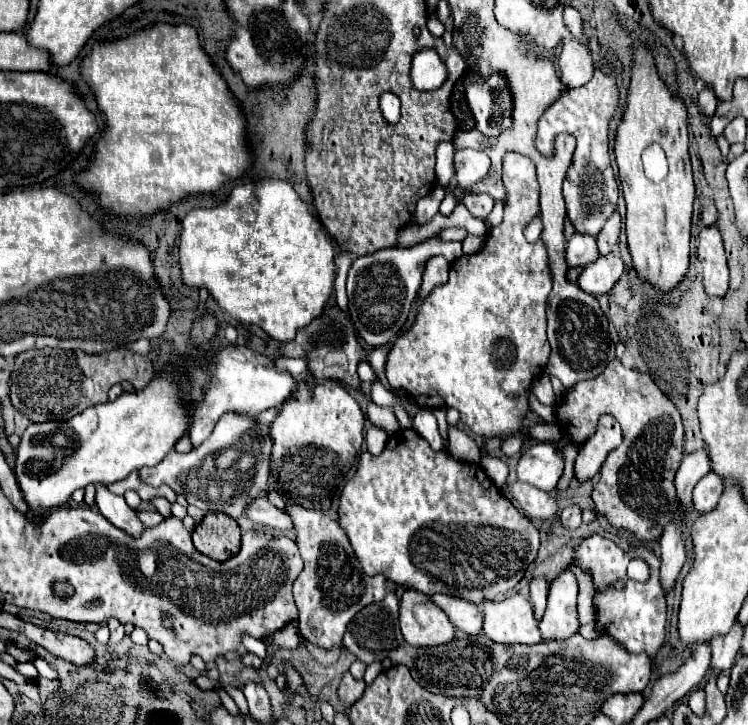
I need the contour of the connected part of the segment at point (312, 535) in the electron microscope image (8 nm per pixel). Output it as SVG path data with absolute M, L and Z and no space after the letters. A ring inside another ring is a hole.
M288 505L286 513L292 517L296 545L304 559L304 569L294 581L300 635L304 641L327 650L340 647L350 619L368 603L376 603L386 597L386 579L382 575L368 577L362 573L346 535L342 535L344 531L322 511L308 511L298 505Z

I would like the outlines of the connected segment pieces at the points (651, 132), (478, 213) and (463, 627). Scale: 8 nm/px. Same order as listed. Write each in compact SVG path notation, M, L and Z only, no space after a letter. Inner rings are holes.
M634 49L632 83L628 91L628 105L622 123L616 133L616 163L620 171L622 193L626 199L626 237L628 251L634 263L636 277L650 283L660 293L670 293L688 275L690 259L690 217L694 203L694 179L688 155L688 121L684 105L668 91L660 81L650 51ZM660 143L668 157L668 177L660 183L652 183L644 175L640 153L652 145Z
M468 193L462 199L462 205L476 217L476 219L484 220L492 211L494 199L486 193Z
M436 593L430 597L434 605L438 605L450 619L452 625L460 631L464 631L466 635L478 635L482 629L482 611L478 605L468 603L464 599L458 597L450 597L450 595L442 595Z

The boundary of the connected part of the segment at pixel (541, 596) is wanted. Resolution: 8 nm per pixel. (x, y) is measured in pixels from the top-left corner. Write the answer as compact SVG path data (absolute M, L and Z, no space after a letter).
M538 577L530 583L530 601L534 605L534 617L542 619L546 609L546 595L548 595L548 583L544 577Z

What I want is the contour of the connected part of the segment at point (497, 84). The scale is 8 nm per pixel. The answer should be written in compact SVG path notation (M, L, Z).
M492 73L486 81L472 83L466 89L466 103L482 135L496 137L510 127L512 99L506 81L500 75Z

